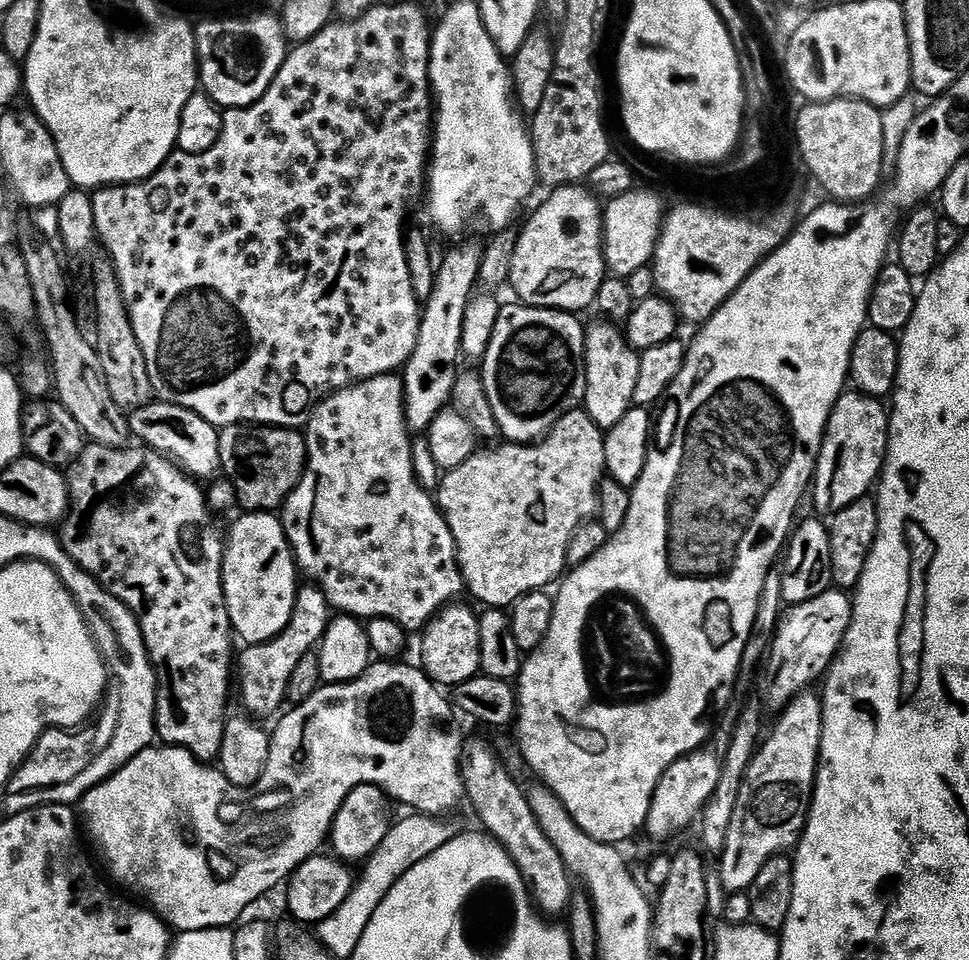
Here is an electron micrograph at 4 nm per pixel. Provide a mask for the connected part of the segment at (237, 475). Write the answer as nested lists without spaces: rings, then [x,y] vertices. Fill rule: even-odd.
[[[229,426],[219,429],[220,467],[232,475],[236,496],[245,513],[267,512],[272,496],[287,500],[308,463],[308,445],[299,431],[271,426]],[[300,435],[300,436],[299,436]]]

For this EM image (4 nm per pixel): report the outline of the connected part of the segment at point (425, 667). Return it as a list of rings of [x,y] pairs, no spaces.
[[[453,602],[441,608],[419,633],[419,667],[429,680],[440,686],[463,684],[469,679],[467,676],[471,668],[480,668],[480,621],[477,613],[472,613],[460,603],[464,602]]]

